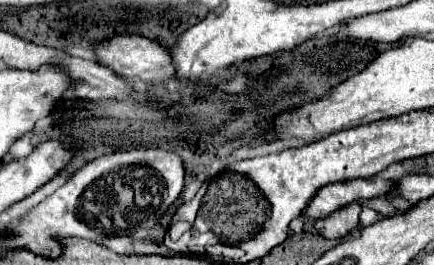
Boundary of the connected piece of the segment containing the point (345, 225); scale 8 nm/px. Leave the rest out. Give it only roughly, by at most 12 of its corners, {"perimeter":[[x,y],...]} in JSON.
{"perimeter":[[349,203],[315,229],[327,239],[341,239],[359,225],[361,205]]}

